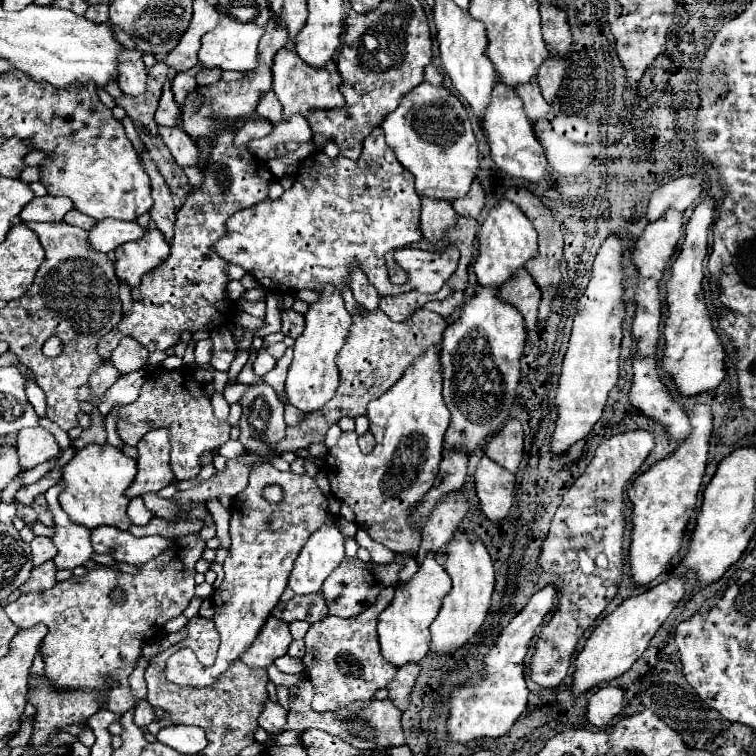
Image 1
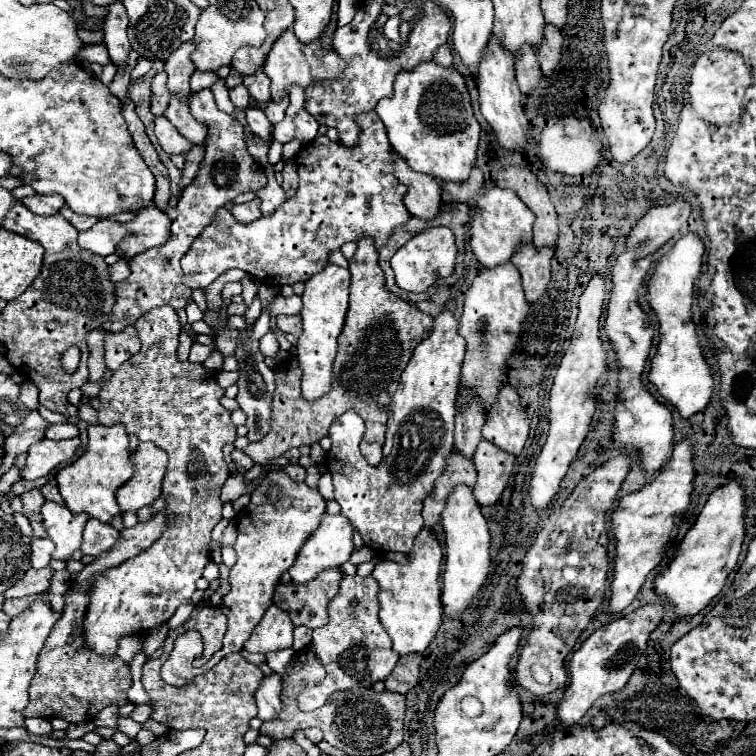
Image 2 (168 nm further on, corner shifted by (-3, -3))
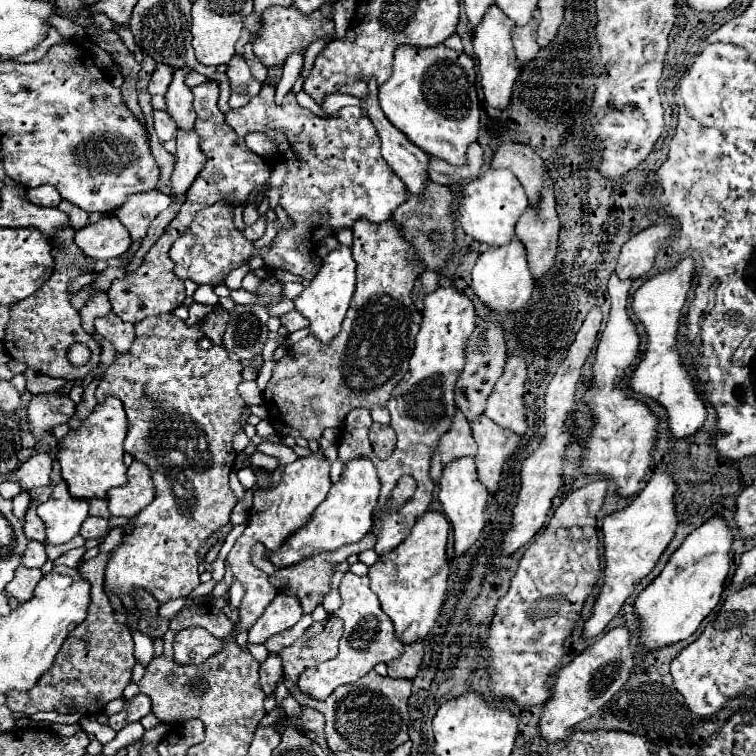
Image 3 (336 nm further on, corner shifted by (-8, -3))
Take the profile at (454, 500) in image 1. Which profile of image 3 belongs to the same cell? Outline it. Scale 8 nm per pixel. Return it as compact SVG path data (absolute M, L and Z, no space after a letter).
M457 412L453 420L453 428L439 440L439 446L433 452L431 460L431 480L437 484L441 480L441 474L449 462L455 462L457 458L477 456L477 444L471 434L471 426L465 420L461 412Z

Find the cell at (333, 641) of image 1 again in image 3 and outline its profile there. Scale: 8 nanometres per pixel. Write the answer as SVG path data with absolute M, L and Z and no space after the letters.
M347 572L339 584L339 594L341 608L333 612L333 616L341 618L345 624L345 632L339 640L339 654L329 662L305 670L297 682L301 692L315 700L325 700L329 692L333 692L337 686L357 682L359 678L369 674L375 664L387 664L403 654L403 644L395 638L395 630L389 616L381 610L377 596L369 588L369 576L355 576Z

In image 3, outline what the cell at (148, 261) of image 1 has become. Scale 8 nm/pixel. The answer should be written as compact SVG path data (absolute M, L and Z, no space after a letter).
M145 192L133 194L129 200L115 210L119 222L129 230L131 240L143 240L147 236L149 224L171 204L171 198L163 192Z

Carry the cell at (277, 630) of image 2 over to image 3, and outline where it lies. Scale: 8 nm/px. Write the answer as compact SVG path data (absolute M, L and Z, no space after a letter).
M277 594L275 600L265 608L263 616L249 630L249 642L251 644L265 644L267 638L281 634L287 628L291 628L293 624L297 624L301 616L303 616L303 612L301 612L297 598Z

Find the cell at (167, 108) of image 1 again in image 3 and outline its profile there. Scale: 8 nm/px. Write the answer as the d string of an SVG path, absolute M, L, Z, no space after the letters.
M157 64L155 72L151 74L151 82L149 82L149 94L159 94L159 96L165 96L167 92L167 86L171 84L171 78L173 78L173 68L171 66L165 66L165 64Z

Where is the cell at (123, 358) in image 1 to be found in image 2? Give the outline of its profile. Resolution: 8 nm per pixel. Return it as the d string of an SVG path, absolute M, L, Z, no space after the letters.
M126 326L120 332L108 332L104 340L106 350L106 366L116 370L122 362L134 356L140 350L140 336L134 326Z

